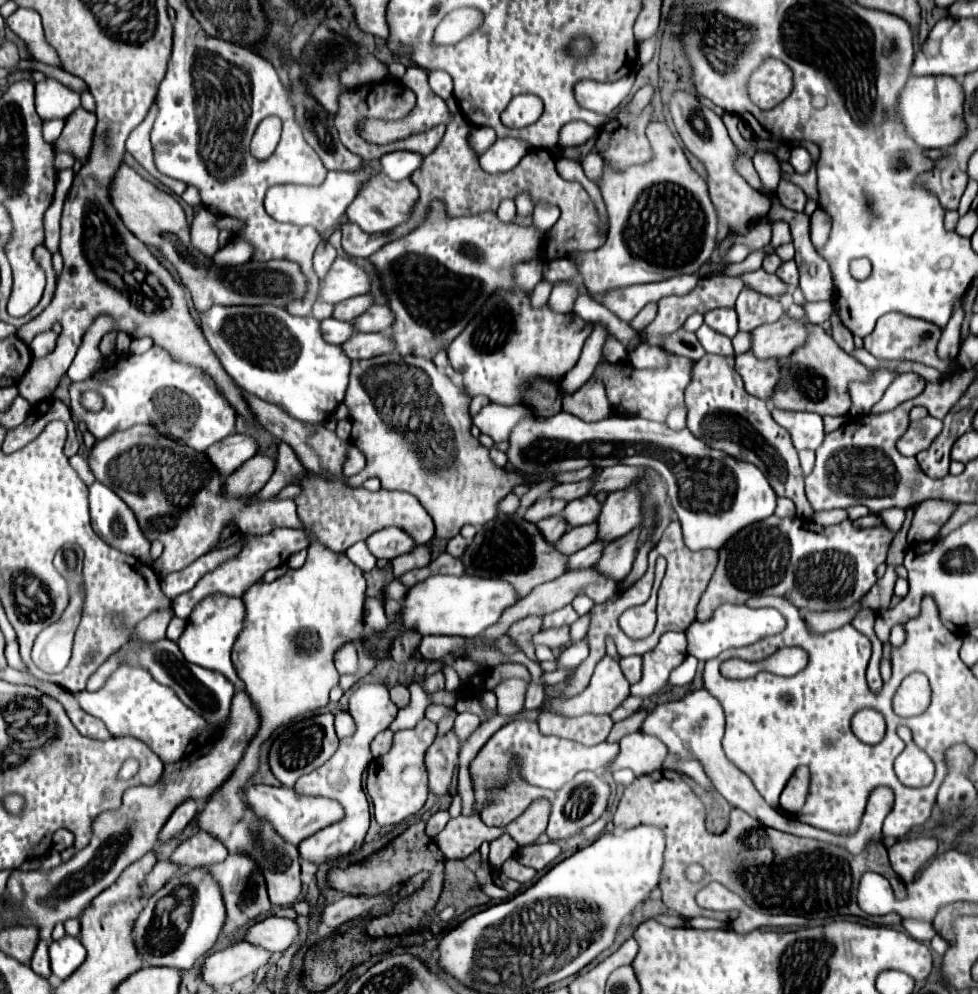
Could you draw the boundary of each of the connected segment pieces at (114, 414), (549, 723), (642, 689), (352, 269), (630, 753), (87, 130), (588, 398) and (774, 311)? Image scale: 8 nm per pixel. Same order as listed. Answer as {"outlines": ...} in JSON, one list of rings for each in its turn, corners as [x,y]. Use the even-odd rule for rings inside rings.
{"outlines":[[[[152,346],[142,356],[128,354],[118,358],[116,368],[116,376],[104,384],[88,378],[70,386],[70,406],[74,406],[74,416],[78,420],[84,420],[86,426],[90,424],[90,432],[98,440],[110,436],[116,430],[126,430],[138,422],[144,422],[156,426],[160,434],[190,448],[196,448],[198,452],[204,452],[208,446],[220,442],[234,432],[236,412],[224,400],[214,380],[200,368],[174,362],[170,354],[160,350],[158,346]],[[86,390],[96,390],[98,394],[102,394],[102,410],[88,412],[80,404],[80,398]]],[[[552,712],[540,714],[538,724],[540,724],[542,734],[554,734],[560,738],[576,740],[576,742],[586,744],[586,746],[604,742],[614,726],[610,716],[584,714],[578,718],[564,718],[564,716],[552,714]]],[[[666,632],[652,652],[642,654],[642,680],[630,688],[634,696],[656,696],[666,688],[670,672],[686,658],[684,632]]],[[[336,258],[332,268],[328,270],[328,276],[324,276],[322,280],[318,298],[322,302],[338,304],[352,296],[366,294],[368,286],[370,286],[368,274],[360,266],[356,266],[346,258]]],[[[634,732],[620,740],[620,752],[608,764],[606,770],[616,772],[622,768],[630,768],[636,776],[644,776],[654,770],[660,770],[666,754],[668,750],[658,738],[642,732]]],[[[78,108],[68,116],[60,138],[54,142],[54,148],[60,152],[72,152],[74,158],[84,164],[84,156],[88,156],[88,148],[92,148],[94,128],[96,128],[96,114]]],[[[590,378],[580,390],[572,394],[564,394],[562,410],[572,412],[580,420],[598,422],[600,418],[610,416],[610,402],[606,398],[604,384]]],[[[744,286],[736,300],[736,314],[740,320],[740,330],[750,332],[762,324],[776,322],[784,314],[784,308],[776,298],[752,292],[752,288]]]]}

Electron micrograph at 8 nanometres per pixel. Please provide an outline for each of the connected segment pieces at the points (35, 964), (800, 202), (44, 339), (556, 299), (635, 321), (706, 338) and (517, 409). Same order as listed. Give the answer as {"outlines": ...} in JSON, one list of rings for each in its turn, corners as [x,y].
{"outlines":[[[[44,940],[38,942],[38,948],[36,948],[34,956],[32,956],[32,964],[30,966],[32,966],[32,970],[36,974],[40,974],[44,978],[48,978],[52,974],[50,972],[50,958],[48,958],[48,942],[44,942]]],[[[784,178],[780,180],[780,184],[776,188],[776,196],[780,198],[780,202],[786,208],[796,210],[796,212],[802,212],[804,206],[806,206],[806,200],[808,200],[806,194],[804,194],[804,190],[800,186],[796,186],[796,184],[792,184],[792,182],[784,180]]],[[[48,330],[48,332],[40,332],[32,344],[30,344],[30,350],[36,358],[42,358],[46,356],[48,352],[52,352],[52,348],[56,348],[56,340],[58,340],[58,334],[54,330]]],[[[564,280],[564,282],[558,282],[554,284],[552,288],[552,294],[550,294],[550,300],[548,300],[548,308],[554,308],[554,312],[570,312],[572,314],[572,308],[574,308],[574,300],[576,300],[576,288],[578,288],[578,282],[576,280]]],[[[648,302],[648,304],[632,318],[630,326],[632,326],[636,332],[642,332],[642,330],[654,320],[656,312],[658,312],[658,304],[656,304],[656,302]]],[[[706,324],[696,332],[700,344],[704,346],[704,350],[708,354],[718,354],[718,356],[734,356],[734,350],[732,350],[732,342],[730,338],[714,332],[712,328],[708,328]]],[[[488,404],[474,416],[474,426],[482,434],[488,434],[494,442],[508,440],[508,432],[524,418],[524,412],[530,410],[526,406],[500,406]]]]}

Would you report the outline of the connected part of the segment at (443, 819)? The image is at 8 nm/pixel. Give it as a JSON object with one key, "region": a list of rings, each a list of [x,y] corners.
{"region":[[[444,810],[434,812],[434,814],[430,816],[430,820],[426,822],[426,834],[428,834],[430,838],[434,838],[434,836],[448,824],[448,820],[450,820],[448,812],[444,812]]]}

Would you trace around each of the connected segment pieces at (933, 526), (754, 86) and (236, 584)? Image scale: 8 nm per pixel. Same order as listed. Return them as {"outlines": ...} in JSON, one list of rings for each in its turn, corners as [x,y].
{"outlines":[[[[924,500],[914,508],[912,526],[908,530],[908,544],[920,544],[924,540],[934,540],[942,524],[958,508],[952,500]]],[[[764,62],[750,76],[748,90],[762,110],[770,110],[792,92],[792,72],[784,62]]],[[[276,528],[272,530],[270,534],[264,534],[264,536],[244,536],[246,542],[242,546],[242,550],[228,558],[224,564],[220,564],[220,568],[214,568],[212,572],[204,574],[196,588],[192,590],[194,596],[178,596],[174,602],[172,602],[172,608],[174,608],[174,614],[178,618],[188,618],[192,608],[208,594],[212,592],[222,592],[222,594],[228,594],[228,596],[242,596],[256,580],[260,580],[268,570],[276,568],[278,564],[284,564],[292,554],[308,548],[308,538],[306,538],[306,532],[304,530],[294,530],[294,528]]]]}

